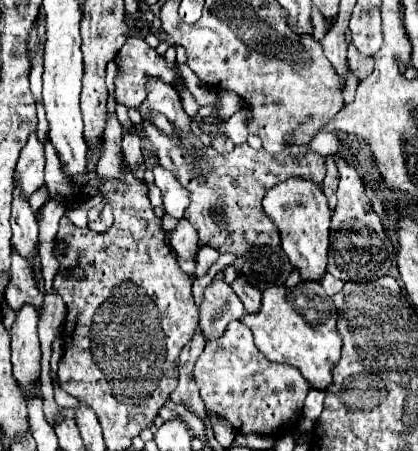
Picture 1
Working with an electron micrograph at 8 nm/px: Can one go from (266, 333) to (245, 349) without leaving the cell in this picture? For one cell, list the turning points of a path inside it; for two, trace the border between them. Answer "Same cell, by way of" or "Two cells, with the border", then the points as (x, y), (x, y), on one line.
Two cells, with the border (240, 319), (251, 330), (257, 348), (269, 360), (296, 366), (307, 379), (310, 387)

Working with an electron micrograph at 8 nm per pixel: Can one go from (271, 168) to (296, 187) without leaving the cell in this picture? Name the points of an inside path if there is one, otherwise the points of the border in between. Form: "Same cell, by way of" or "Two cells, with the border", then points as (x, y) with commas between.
Two cells, with the border (281, 245), (279, 229), (263, 210), (263, 198), (271, 188), (292, 177), (304, 177), (307, 180), (314, 180), (317, 184), (321, 185)

